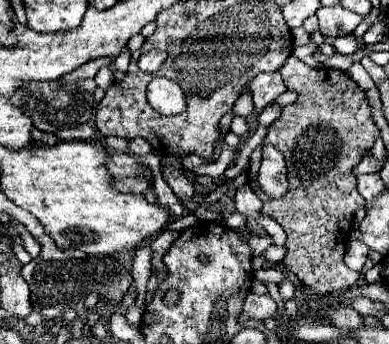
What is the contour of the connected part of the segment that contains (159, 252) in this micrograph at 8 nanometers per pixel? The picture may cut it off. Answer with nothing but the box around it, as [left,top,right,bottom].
[151,231,177,281]

